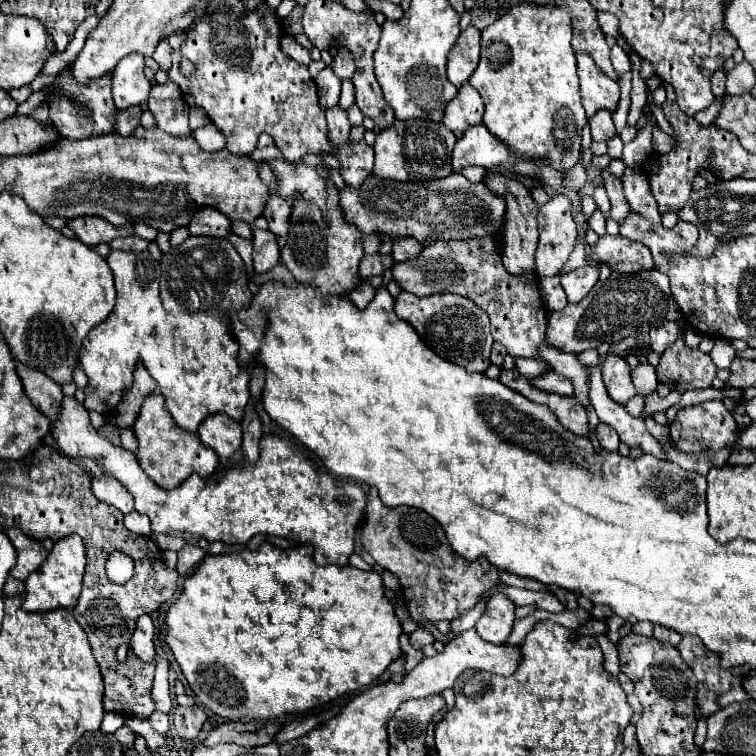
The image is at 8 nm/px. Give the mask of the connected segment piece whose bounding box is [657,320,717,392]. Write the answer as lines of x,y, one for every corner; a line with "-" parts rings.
679,320
679,322
685,324
685,330
683,330
683,334
663,352
661,362
659,362
659,366
657,366
657,378
659,378
661,382
669,384
673,390
681,390
681,392
691,390
691,388
709,388
711,382
713,382
713,378
717,376
717,366
713,364
713,360
711,360
709,354
701,352
699,348
689,348
689,346
685,344
687,322
685,322
685,320

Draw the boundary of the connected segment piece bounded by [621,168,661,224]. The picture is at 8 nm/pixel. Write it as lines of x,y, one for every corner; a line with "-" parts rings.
625,168
625,174
621,180
623,180
625,198
627,198
629,206
633,208
633,212
639,214
641,218
649,220
651,224
659,224
661,214
657,210
657,202
653,200
653,194
649,192
649,184
645,180
645,174
641,170

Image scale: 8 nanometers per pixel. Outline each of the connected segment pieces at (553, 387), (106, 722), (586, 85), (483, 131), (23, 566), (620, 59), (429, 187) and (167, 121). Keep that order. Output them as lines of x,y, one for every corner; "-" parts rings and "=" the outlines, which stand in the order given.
551,370
549,374
545,374
545,376
531,378
531,384
533,384
535,388
539,388
539,390
557,392
557,394
563,394
563,396
573,394
573,384
571,384
565,376
557,374
557,372
553,372
553,370
=
106,712
100,726
103,733
113,734
125,723
125,719
121,714
114,712
=
577,54
577,74
581,84
581,100
585,114
591,118
597,110
609,110
611,114
619,104
619,84
603,74
589,54
=
477,124
469,128
455,144
451,168
453,172
461,172
465,166
481,166
493,170
497,166
507,164
511,158
517,158
497,136
493,136
485,124
=
9,528
5,530
5,534
17,550
17,564
11,568
11,576
17,580
25,580
29,572
37,570
45,562
49,552
41,546
39,540
25,536
19,528
=
615,44
615,46
611,48
611,64
613,64
613,68
615,68
615,72
617,72
619,76
625,74
625,72
629,70
629,66
631,66
625,50
623,50
619,44
=
449,174
441,180
431,182
393,182
383,180
377,176
369,176
359,190
345,188
339,192
341,206
345,212
345,220
349,224
355,224
359,232
373,234
375,230
393,236
413,236
419,242
425,242
427,238
441,238
441,240
465,240
473,236
503,236
503,214
505,214
505,200
485,188
485,184
473,184
463,174
=
149,98
149,110
157,120
157,126
171,136
191,136
189,106
185,112
185,100
155,100

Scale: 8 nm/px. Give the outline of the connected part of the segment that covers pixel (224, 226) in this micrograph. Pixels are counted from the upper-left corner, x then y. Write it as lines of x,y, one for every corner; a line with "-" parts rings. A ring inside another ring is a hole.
199,208
195,212
195,216
189,222
189,232
193,236
217,236
217,238
225,238
231,230
231,220
217,212
217,208

